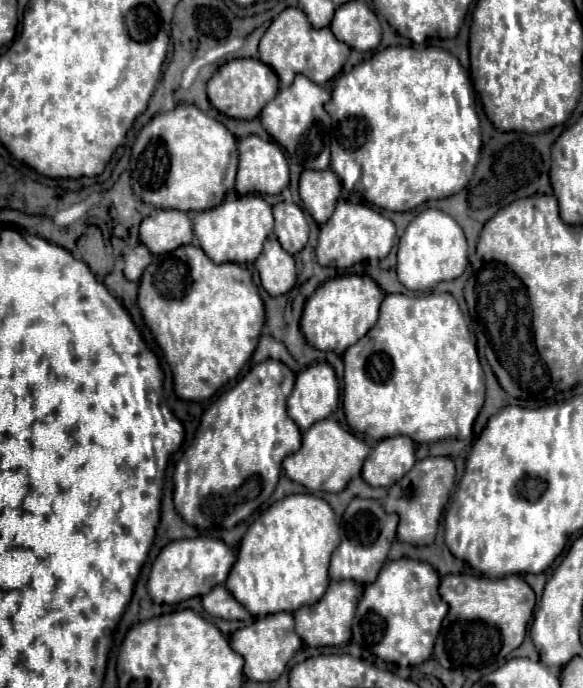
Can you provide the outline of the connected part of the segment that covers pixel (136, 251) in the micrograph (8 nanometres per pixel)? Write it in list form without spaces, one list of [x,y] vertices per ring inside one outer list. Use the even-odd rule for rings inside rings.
[[[138,244],[136,248],[132,248],[128,254],[126,254],[126,266],[124,266],[124,276],[128,280],[134,280],[138,282],[144,268],[152,262],[152,254],[148,252],[148,248],[144,248],[144,244]]]

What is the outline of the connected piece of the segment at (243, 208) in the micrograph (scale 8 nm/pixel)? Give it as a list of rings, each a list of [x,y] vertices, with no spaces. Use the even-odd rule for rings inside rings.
[[[232,194],[216,208],[196,212],[196,216],[194,216],[194,234],[198,236],[200,248],[206,252],[206,256],[214,264],[254,262],[256,256],[260,256],[260,252],[262,252],[264,240],[272,234],[272,228],[274,228],[272,206],[262,196]]]

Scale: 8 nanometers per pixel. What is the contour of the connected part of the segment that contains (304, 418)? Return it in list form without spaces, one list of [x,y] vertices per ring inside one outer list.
[[[326,362],[312,364],[296,376],[296,386],[288,398],[288,416],[304,432],[338,408],[338,394],[338,380],[332,366]]]

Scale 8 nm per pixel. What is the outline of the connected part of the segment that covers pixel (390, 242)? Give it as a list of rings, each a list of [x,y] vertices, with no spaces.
[[[340,200],[332,218],[320,226],[320,240],[316,246],[316,258],[320,266],[328,268],[350,268],[362,260],[386,258],[394,246],[396,226],[392,220],[362,204],[350,204]]]

